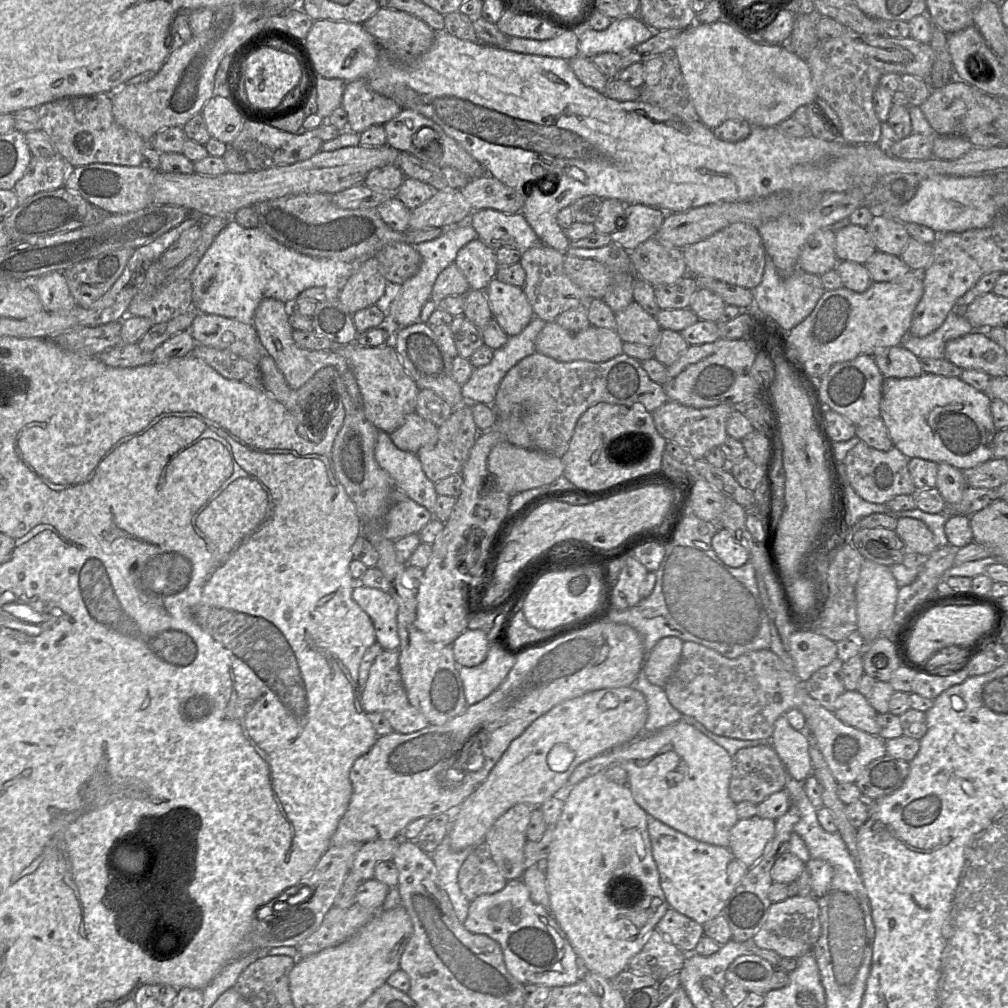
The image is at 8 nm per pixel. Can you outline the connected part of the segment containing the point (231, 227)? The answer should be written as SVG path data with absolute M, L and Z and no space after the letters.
M231 219L189 277L192 310L252 324L254 312L263 299L273 298L287 303L308 288L340 286L341 289L343 282L353 273L355 265L294 252L270 238L259 227L244 228Z

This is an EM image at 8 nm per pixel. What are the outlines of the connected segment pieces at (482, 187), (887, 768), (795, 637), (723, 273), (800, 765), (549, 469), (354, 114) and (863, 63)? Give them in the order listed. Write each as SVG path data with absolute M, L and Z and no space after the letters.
M486 174L480 178L472 179L460 192L470 205L471 211L494 209L505 214L516 214L520 213L526 199L526 188L524 188L524 194L520 195L498 179Z
M886 754L866 766L855 784L863 795L881 799L900 789L910 772L910 762Z
M792 629L789 648L798 679L807 681L817 670L838 658L836 644L812 630Z
M745 222L733 223L683 248L682 255L689 275L710 277L746 289L754 289L760 284L766 263L766 251L757 228Z
M784 714L775 721L770 743L789 776L804 782L813 775L807 732L794 729Z
M499 441L490 451L487 468L491 477L491 486L497 486L510 497L517 493L548 485L558 479L564 472L560 457L536 449L515 446L508 441Z
M365 80L345 82L341 107L347 114L347 129L358 134L372 125L384 125L403 109L394 100L373 91Z
M849 30L837 38L820 40L806 60L818 98L823 99L835 111L841 123L841 140L851 145L878 144L881 137L881 121L873 105L873 93L879 79L886 73L911 74L927 79L934 63L934 52L929 43L912 37L896 38L882 35L866 35Z

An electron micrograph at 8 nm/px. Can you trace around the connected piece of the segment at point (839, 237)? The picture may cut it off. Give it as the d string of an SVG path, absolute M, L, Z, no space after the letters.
M849 224L835 232L835 252L839 261L866 263L877 251L867 227Z

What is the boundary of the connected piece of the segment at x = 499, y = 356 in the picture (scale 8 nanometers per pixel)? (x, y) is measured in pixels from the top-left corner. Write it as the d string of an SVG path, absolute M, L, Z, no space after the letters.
M534 316L522 332L509 336L502 347L493 350L492 360L487 365L475 368L468 381L461 385L465 401L493 406L499 384L506 373L536 351L536 337L545 323Z

